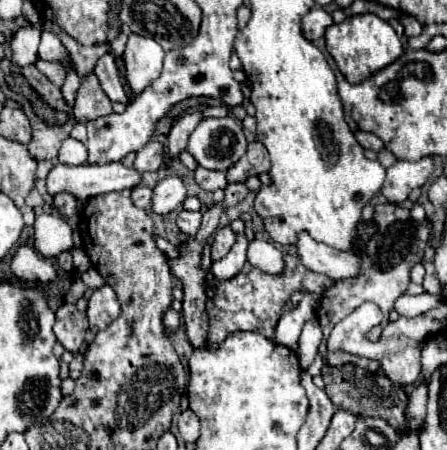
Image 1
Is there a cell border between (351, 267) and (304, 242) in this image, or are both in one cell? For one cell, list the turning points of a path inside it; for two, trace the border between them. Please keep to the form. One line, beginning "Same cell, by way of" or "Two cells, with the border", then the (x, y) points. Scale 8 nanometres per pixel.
Same cell, by way of (328, 260)

